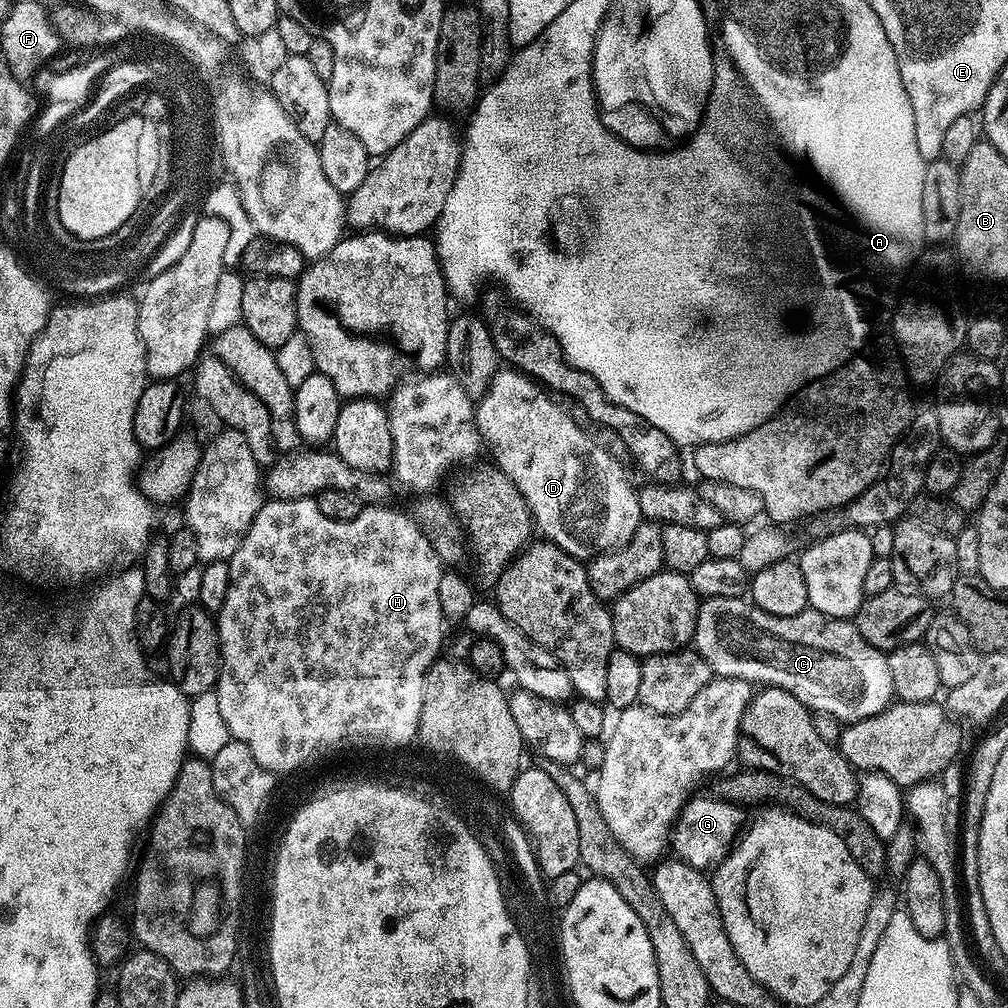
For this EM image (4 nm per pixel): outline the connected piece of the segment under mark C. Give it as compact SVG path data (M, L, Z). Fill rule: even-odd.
M744 598L701 599L700 609L696 612L694 648L695 651L699 652L703 660L712 667L713 673L715 673L717 677L729 676L735 680L751 680L753 685L756 686L781 688L790 694L794 694L794 698L801 700L812 712L834 714L834 718L838 718L841 722L870 718L871 715L876 715L884 708L891 705L894 700L887 655L879 652L874 646L870 646L870 642L866 642L866 638L862 638L862 634L858 634L855 623L849 622L844 618L823 616L822 613L815 610L805 610L798 613L797 616L775 616L774 614L766 614L761 608L756 607L755 604Z

